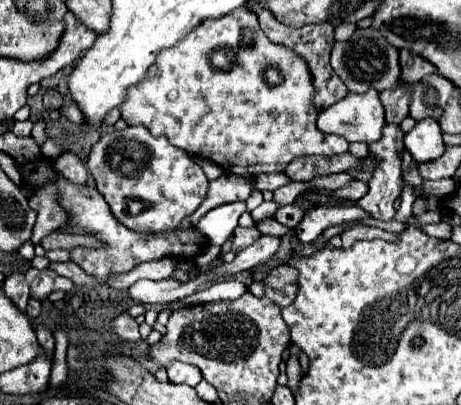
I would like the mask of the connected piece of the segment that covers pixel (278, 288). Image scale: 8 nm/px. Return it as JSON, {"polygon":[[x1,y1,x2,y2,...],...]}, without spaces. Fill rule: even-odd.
{"polygon":[[278,264,268,270,268,276,262,280,266,298,278,306,288,306,296,296,296,268,290,264]]}

